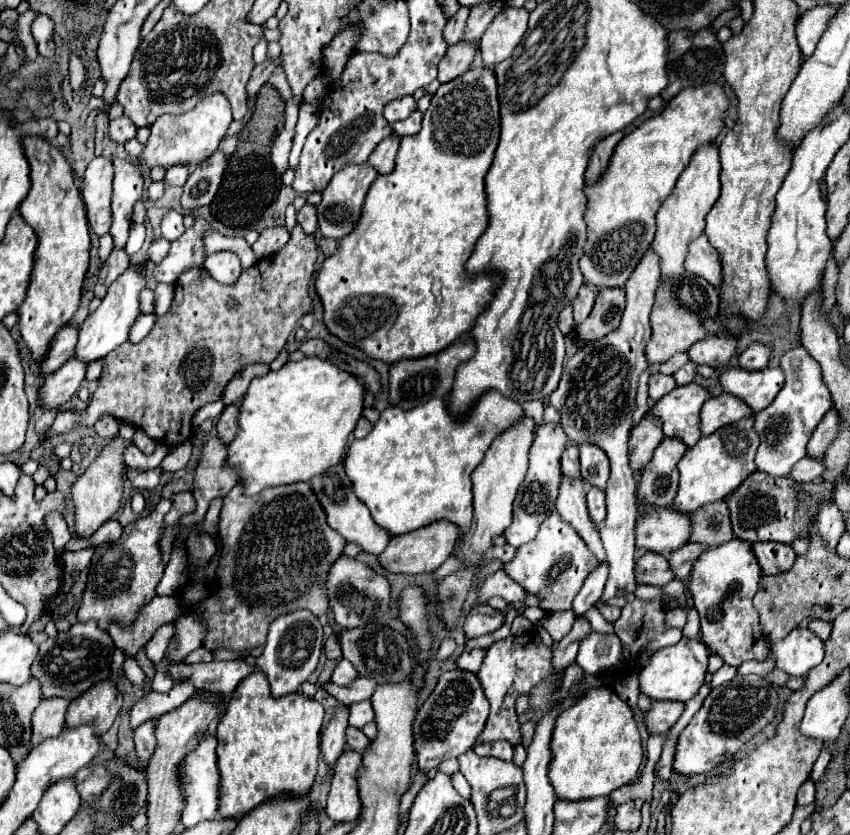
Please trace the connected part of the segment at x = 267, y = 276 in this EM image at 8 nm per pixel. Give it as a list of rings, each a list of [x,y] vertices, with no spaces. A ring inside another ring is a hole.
[[[296,224],[288,244],[276,254],[262,258],[258,262],[258,274],[256,274],[256,264],[244,268],[238,282],[232,286],[218,284],[202,268],[180,274],[180,280],[176,282],[172,308],[156,320],[154,328],[148,332],[148,336],[142,342],[138,344],[128,342],[116,348],[116,352],[110,352],[106,356],[106,366],[102,370],[102,378],[100,378],[102,382],[98,382],[98,388],[92,394],[94,400],[90,400],[90,404],[84,410],[68,410],[60,414],[48,432],[64,434],[74,428],[92,428],[102,414],[110,414],[118,420],[128,420],[134,426],[144,428],[148,436],[152,436],[154,440],[166,446],[178,446],[188,442],[192,438],[194,414],[204,404],[220,400],[226,384],[248,364],[258,364],[258,362],[270,364],[284,348],[298,320],[312,312],[312,298],[308,294],[308,286],[314,274],[316,258],[318,258],[316,236],[306,234],[300,228],[300,224]],[[228,300],[238,302],[240,308],[228,310],[226,308]]]

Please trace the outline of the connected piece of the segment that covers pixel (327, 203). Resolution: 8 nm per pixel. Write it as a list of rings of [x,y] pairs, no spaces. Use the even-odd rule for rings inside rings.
[[[370,164],[348,166],[348,168],[342,168],[342,172],[336,172],[336,176],[330,180],[328,188],[322,192],[322,202],[318,204],[318,226],[320,226],[322,236],[342,240],[356,228],[356,224],[360,220],[364,198],[370,190],[372,182],[376,180],[376,176],[378,176],[378,172]]]

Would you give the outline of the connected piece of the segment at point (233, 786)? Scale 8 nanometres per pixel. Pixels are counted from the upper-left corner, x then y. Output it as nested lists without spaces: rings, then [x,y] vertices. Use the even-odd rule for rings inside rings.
[[[254,670],[250,676],[246,676],[238,688],[232,692],[226,712],[218,722],[216,738],[218,738],[218,768],[222,776],[220,784],[220,814],[222,816],[244,816],[264,800],[270,800],[276,794],[290,792],[304,796],[308,794],[314,776],[316,776],[316,766],[320,758],[320,728],[324,722],[324,706],[318,704],[316,700],[306,698],[304,694],[292,692],[280,698],[274,698],[270,692],[268,678]]]

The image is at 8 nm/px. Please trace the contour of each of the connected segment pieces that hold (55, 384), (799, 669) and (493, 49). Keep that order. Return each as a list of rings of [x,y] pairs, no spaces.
[[[72,358],[58,372],[48,374],[42,386],[42,392],[44,392],[42,402],[48,408],[56,408],[68,402],[86,380],[86,368],[88,368],[88,362]]]
[[[794,628],[784,640],[770,644],[770,652],[776,656],[776,668],[784,670],[790,676],[806,676],[814,666],[824,660],[824,642],[808,628]]]
[[[504,8],[480,38],[480,54],[488,68],[506,60],[524,38],[530,12],[526,8]]]

